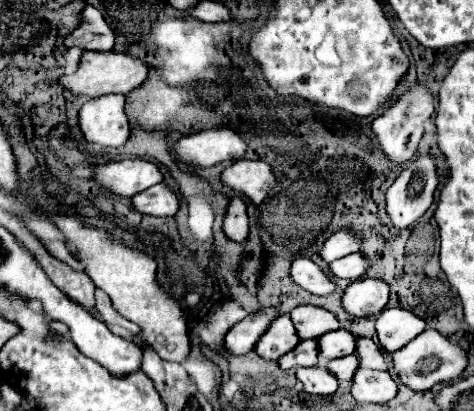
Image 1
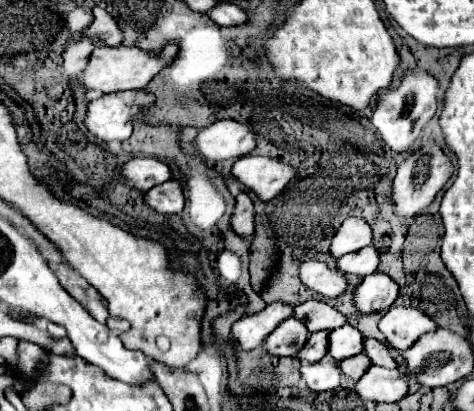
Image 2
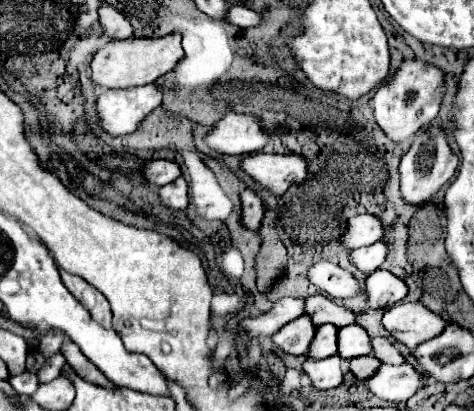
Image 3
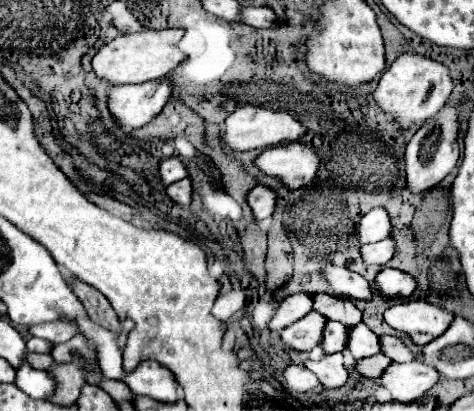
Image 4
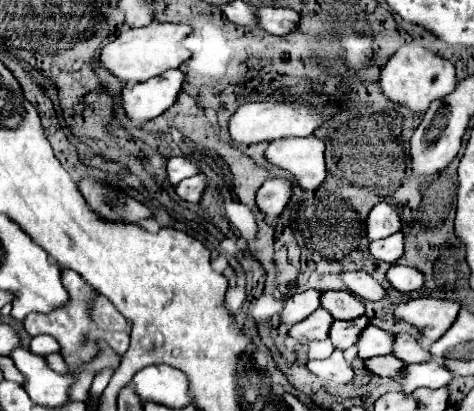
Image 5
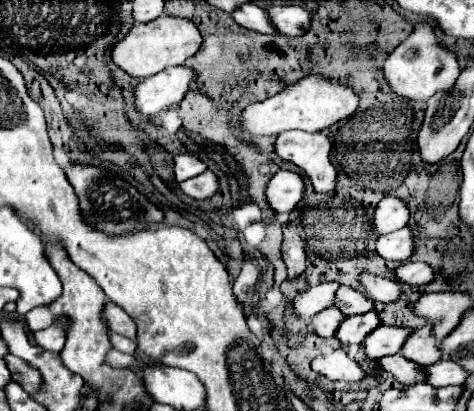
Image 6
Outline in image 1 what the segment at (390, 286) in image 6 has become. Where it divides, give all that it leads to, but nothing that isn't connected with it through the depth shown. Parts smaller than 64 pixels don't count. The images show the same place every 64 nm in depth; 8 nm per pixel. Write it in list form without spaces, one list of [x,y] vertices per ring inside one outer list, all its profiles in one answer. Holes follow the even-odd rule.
[[[308,258],[294,260],[290,274],[298,286],[302,286],[304,290],[308,290],[312,294],[326,296],[326,294],[332,294],[336,290],[336,284],[332,282],[330,274],[324,272],[316,262],[312,262]]]

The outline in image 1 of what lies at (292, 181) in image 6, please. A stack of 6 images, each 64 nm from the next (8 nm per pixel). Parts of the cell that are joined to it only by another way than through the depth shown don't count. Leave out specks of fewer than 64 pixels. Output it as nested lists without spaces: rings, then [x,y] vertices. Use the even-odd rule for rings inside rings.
[[[234,196],[228,206],[228,214],[224,218],[224,234],[234,242],[246,242],[250,232],[246,202],[240,196]]]

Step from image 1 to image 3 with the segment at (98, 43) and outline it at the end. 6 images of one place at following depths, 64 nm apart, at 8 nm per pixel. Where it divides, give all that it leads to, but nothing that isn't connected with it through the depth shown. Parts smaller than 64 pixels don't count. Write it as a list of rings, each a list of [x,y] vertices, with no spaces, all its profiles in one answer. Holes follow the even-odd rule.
[[[106,4],[98,8],[98,14],[100,14],[100,26],[104,28],[104,34],[110,34],[114,40],[124,40],[134,34],[132,24],[118,8]]]

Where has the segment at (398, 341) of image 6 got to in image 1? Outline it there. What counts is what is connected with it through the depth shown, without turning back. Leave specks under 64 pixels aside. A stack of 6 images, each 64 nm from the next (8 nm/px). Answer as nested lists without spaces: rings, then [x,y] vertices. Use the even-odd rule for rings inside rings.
[[[344,328],[326,332],[324,336],[318,338],[320,360],[322,360],[322,356],[324,356],[324,360],[334,360],[334,358],[344,358],[344,356],[356,352],[356,340],[358,340],[358,336],[354,336],[352,332],[344,330]]]

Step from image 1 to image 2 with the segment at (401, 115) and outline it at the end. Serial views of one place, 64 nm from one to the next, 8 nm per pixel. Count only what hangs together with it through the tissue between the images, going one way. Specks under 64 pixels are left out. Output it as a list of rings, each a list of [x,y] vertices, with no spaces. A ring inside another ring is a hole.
[[[408,68],[402,74],[400,86],[398,88],[388,88],[384,94],[378,96],[374,114],[372,114],[372,124],[378,128],[382,134],[384,142],[396,150],[402,152],[414,144],[414,140],[420,136],[422,128],[432,120],[438,108],[438,90],[440,84],[434,78],[434,74],[422,70],[422,68]]]

